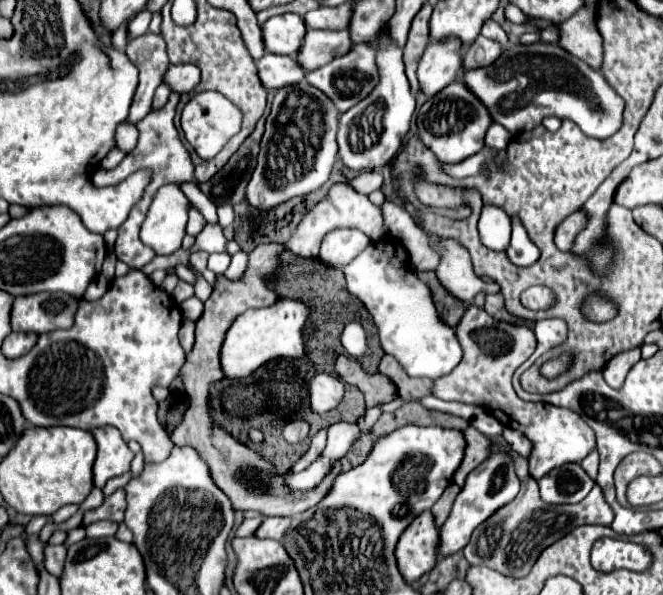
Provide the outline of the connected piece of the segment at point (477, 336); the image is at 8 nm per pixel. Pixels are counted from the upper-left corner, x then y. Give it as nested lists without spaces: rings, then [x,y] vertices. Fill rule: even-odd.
[[[471,305],[457,325],[457,339],[463,347],[463,361],[459,363],[455,373],[451,371],[449,375],[439,377],[433,383],[431,395],[443,401],[459,401],[483,407],[501,425],[519,429],[533,443],[529,471],[535,479],[541,479],[545,473],[559,465],[583,461],[583,457],[589,455],[589,451],[595,447],[595,433],[577,413],[555,405],[527,403],[515,395],[515,389],[511,385],[513,373],[523,361],[531,357],[537,345],[535,333],[527,325],[495,319],[487,311]]]

